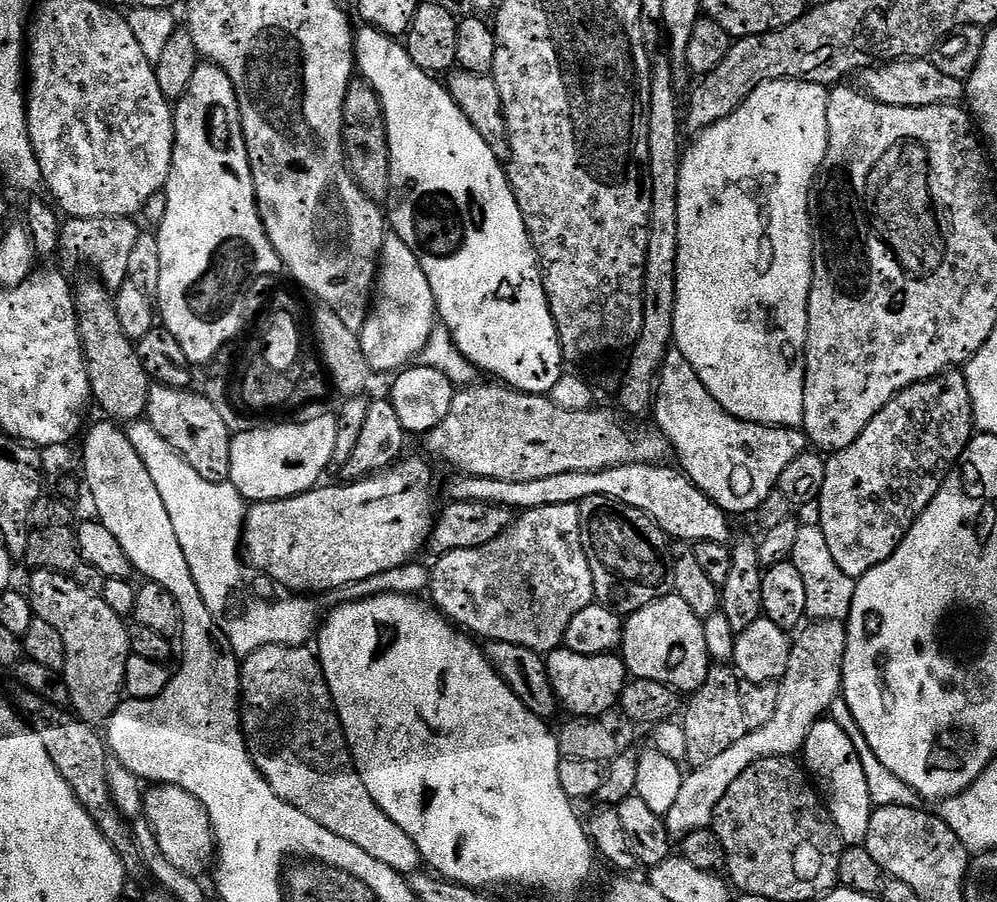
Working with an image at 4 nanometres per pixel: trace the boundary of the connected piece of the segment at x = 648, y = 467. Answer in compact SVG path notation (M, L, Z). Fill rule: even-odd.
M663 463L651 464L624 464L621 468L608 468L600 472L600 484L602 484L602 498L626 502L638 510L642 510L651 516L673 541L697 540L700 544L724 544L728 540L729 513L720 509L712 499L707 496L693 480L688 479L683 471L675 467L663 468Z

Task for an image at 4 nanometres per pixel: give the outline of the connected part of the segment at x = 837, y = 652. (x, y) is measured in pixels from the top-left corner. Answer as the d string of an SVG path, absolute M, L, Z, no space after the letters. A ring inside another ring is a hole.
M839 620L812 622L792 645L790 666L779 681L776 707L772 709L770 722L753 727L730 750L703 761L697 772L688 772L678 792L674 806L670 806L666 823L674 838L683 838L690 832L712 828L716 807L730 790L730 786L749 766L771 756L795 757L804 747L807 735L816 723L831 709L841 695L844 682L844 651L848 645L847 627Z

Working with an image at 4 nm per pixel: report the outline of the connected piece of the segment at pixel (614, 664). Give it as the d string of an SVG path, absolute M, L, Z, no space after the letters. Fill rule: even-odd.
M563 646L549 653L545 664L548 680L556 692L557 701L575 717L598 718L611 707L614 708L619 703L621 692L630 676L623 657L619 655L611 653L596 656L580 655Z

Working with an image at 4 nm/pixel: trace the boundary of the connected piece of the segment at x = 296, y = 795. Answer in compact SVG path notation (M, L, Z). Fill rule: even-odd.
M273 642L243 661L246 704L256 711L256 728L264 739L264 757L259 757L258 766L272 783L272 789L288 804L310 814L310 818L326 826L326 830L338 834L338 838L346 838L346 842L354 842L358 850L366 850L366 854L378 858L378 862L390 866L395 872L411 874L422 864L416 841L384 813L382 806L378 806L370 796L370 790L366 790L366 782L362 782L352 761L352 748L336 712L328 679L324 677L324 667L320 665L319 655L310 649L308 646Z

